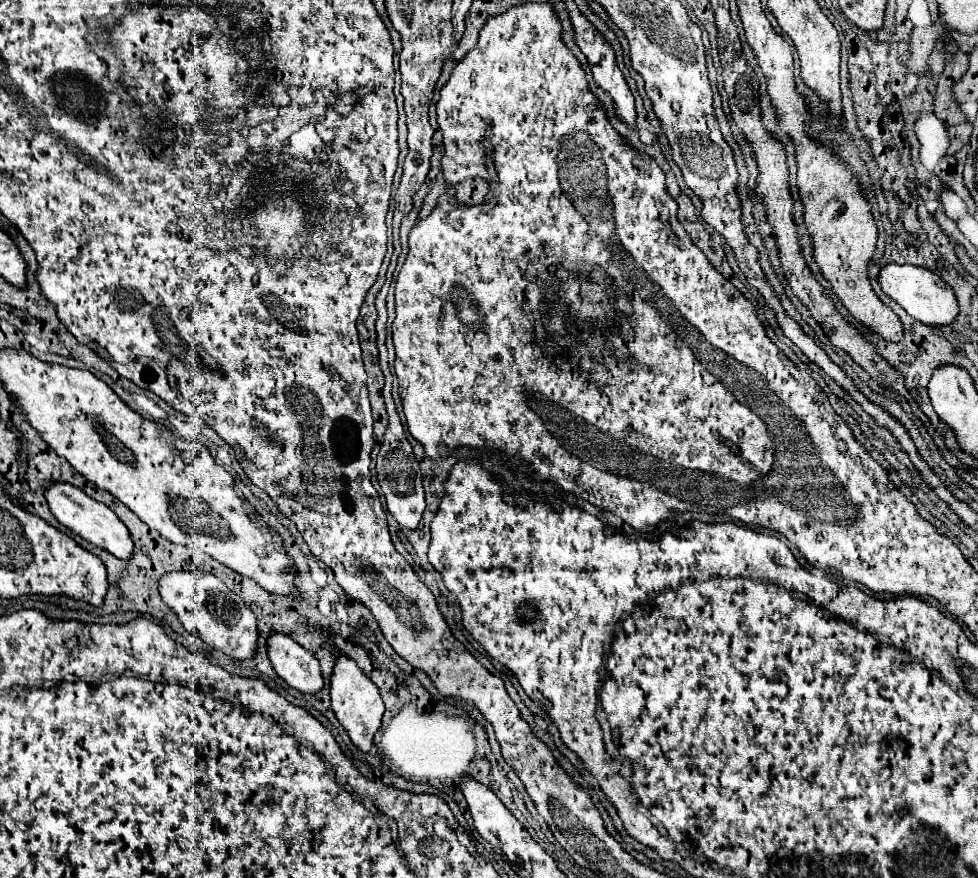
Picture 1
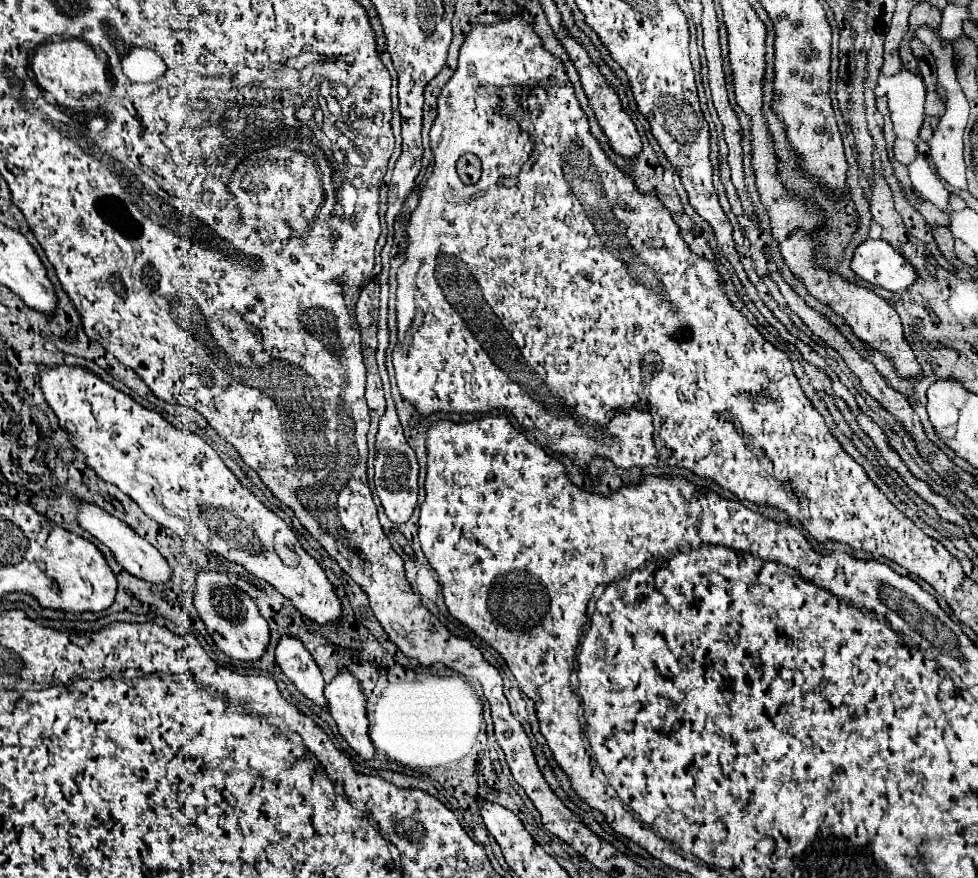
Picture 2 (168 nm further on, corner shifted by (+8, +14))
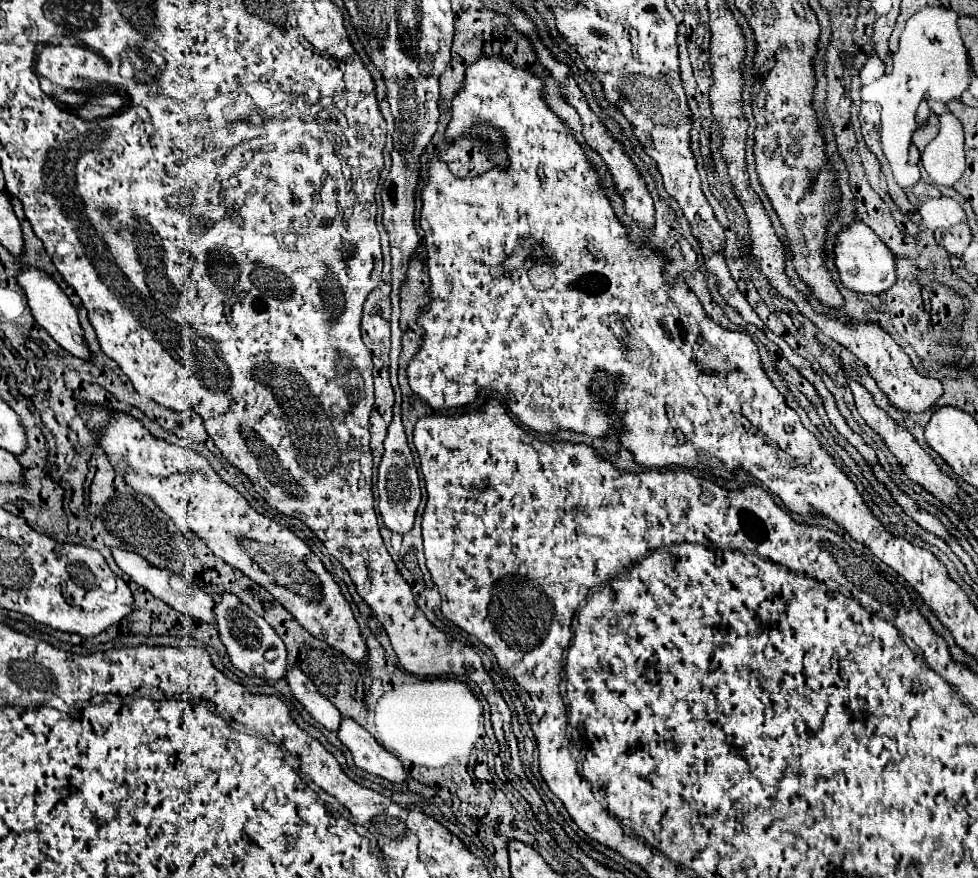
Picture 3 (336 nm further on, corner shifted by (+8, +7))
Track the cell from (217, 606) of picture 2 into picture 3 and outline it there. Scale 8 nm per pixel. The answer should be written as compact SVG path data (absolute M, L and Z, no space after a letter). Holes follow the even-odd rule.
M222 595L220 603L214 607L218 633L222 643L228 649L230 661L236 669L250 677L262 677L262 679L284 679L288 671L288 651L284 641L278 637L278 633L252 609L240 603L236 595Z

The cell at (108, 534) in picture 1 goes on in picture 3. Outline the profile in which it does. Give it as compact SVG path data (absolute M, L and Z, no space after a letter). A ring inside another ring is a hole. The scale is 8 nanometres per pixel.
M114 549L112 553L114 553L114 559L116 559L118 567L120 567L124 573L128 573L128 575L132 577L132 581L136 581L136 583L142 585L146 591L150 591L156 599L164 601L166 605L174 607L176 611L180 611L180 613L184 613L184 615L188 615L188 617L194 617L194 619L198 619L198 621L204 621L204 623L210 623L210 625L216 623L216 621L214 621L214 613L212 613L212 605L216 605L216 603L214 603L214 599L212 599L208 593L204 593L196 583L190 583L190 581L186 581L184 577L174 575L174 573L166 571L166 569L156 569L156 567L152 567L146 559L142 559L142 557L136 555L136 553L128 553L128 551L122 551L122 549Z

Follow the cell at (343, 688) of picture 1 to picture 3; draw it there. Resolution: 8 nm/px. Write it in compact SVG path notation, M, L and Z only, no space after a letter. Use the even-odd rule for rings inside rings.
M344 719L338 731L338 739L350 749L354 757L354 765L366 773L378 775L390 783L404 783L410 779L410 775L404 771L400 759L380 747L376 739L360 727L352 719Z

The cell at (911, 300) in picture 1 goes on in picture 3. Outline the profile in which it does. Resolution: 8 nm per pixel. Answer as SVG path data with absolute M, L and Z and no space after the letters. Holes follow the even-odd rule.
M854 219L846 229L836 235L834 243L834 265L838 269L840 281L846 289L856 293L884 293L896 281L896 263L892 251L884 241L860 219Z

